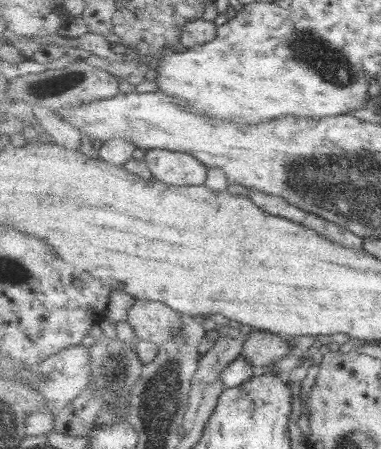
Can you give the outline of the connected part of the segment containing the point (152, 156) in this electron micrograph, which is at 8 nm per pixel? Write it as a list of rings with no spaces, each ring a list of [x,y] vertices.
[[[154,149],[143,158],[156,180],[176,186],[201,186],[208,179],[208,167],[199,159],[179,151]]]

